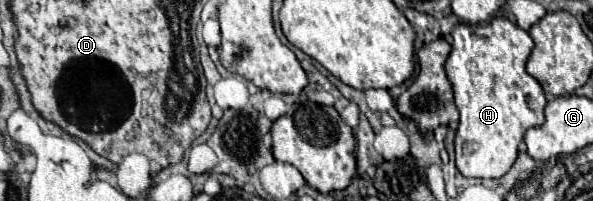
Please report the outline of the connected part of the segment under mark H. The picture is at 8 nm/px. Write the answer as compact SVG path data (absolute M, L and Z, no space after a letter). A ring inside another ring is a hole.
M494 16L484 24L458 24L452 30L452 38L452 52L444 68L452 82L456 108L460 112L460 126L456 130L456 168L466 178L500 178L516 162L518 144L526 130L544 124L544 90L540 82L526 72L526 62L534 42L526 30L504 16Z

